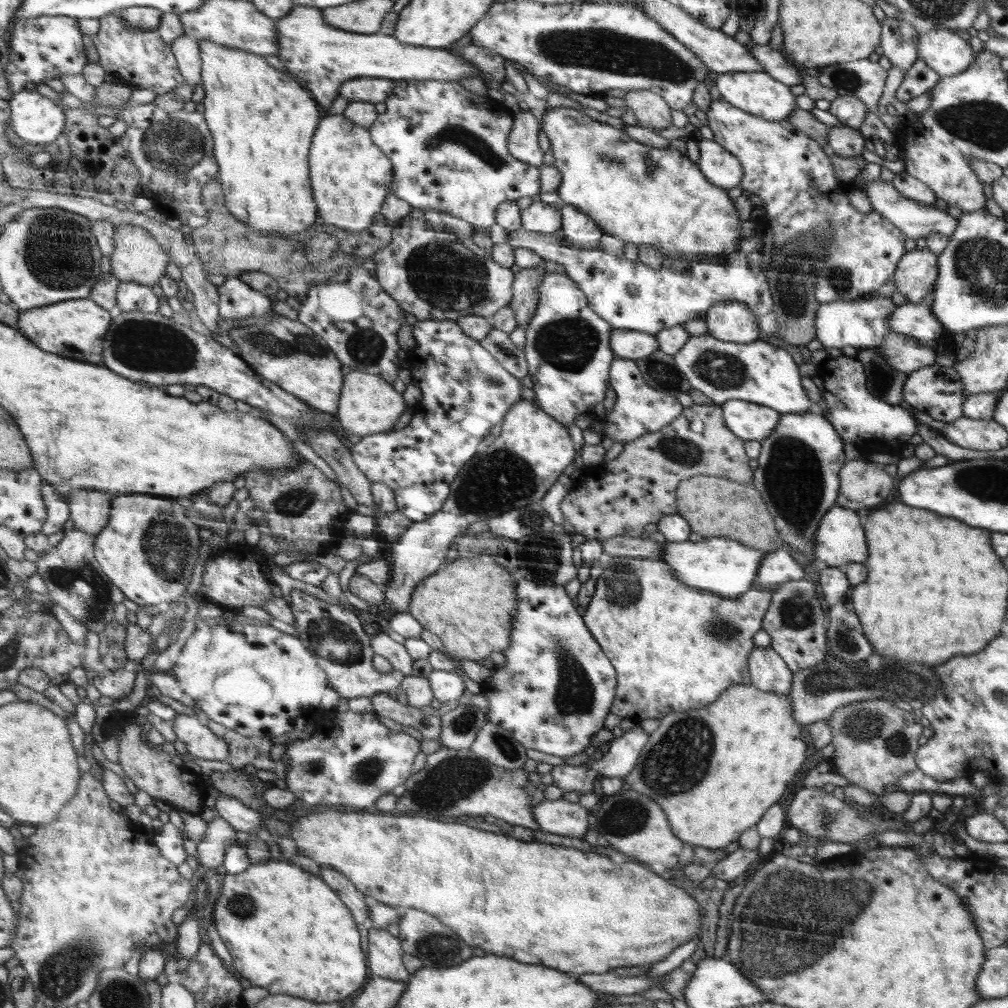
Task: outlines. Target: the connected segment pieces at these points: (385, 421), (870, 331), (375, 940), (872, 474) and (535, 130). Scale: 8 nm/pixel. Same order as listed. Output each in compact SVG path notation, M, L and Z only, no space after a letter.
M360 371L346 373L345 388L341 389L341 402L336 410L340 426L351 435L361 437L374 433L390 431L396 420L406 410L404 398L382 377Z
M876 296L868 299L854 299L851 301L836 301L821 304L818 307L814 324L816 338L825 349L876 347L884 341L886 334L890 333L889 318L897 309L897 305L890 297Z
M369 927L369 967L372 975L407 983L411 974L404 966L404 954L398 937L387 930Z
M870 460L846 461L840 472L840 496L836 504L850 510L878 508L892 490L892 476Z
M523 110L514 115L514 118L516 120L509 139L510 154L531 166L542 166L544 152L538 146L538 134L540 134L538 120L530 111Z

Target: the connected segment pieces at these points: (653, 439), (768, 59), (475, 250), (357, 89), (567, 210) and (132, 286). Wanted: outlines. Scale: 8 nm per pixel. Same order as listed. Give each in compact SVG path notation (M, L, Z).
M710 402L705 405L695 403L685 408L670 425L658 432L646 433L624 445L618 457L604 464L589 465L582 469L585 481L575 483L569 494L560 503L563 515L571 521L576 538L605 541L614 537L639 536L644 526L657 523L662 517L677 512L676 492L682 481L698 475L726 476L736 482L752 482L754 471L745 452L745 440L735 435L725 424L721 405Z
M752 39L745 44L748 52L755 56L755 59L764 66L764 72L768 73L772 78L786 83L786 86L796 86L796 84L804 84L802 75L788 63L781 51L772 49L769 45L758 45Z
M420 214L411 215L398 221L393 227L392 240L381 252L374 253L370 265L374 267L378 282L390 290L402 310L411 312L417 320L453 320L466 315L491 318L513 300L513 282L516 275L511 269L494 262L491 254L479 247L472 238L458 238L452 232L437 231L428 226Z
M362 77L345 82L340 95L348 101L364 101L377 104L386 102L394 94L396 80L380 77Z
M560 205L565 243L579 249L598 248L603 231L598 223L576 207Z
M123 282L118 294L117 312L141 310L158 313L162 308L162 300L152 288L140 282Z

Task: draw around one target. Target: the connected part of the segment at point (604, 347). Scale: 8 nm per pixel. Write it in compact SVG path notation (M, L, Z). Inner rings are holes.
M546 273L540 294L541 302L537 306L537 312L525 331L526 342L523 351L527 360L527 374L534 384L534 402L538 402L538 406L546 411L546 414L552 414L558 422L571 426L578 416L588 410L592 411L606 396L604 392L608 386L608 370L612 360L616 358L613 347L610 346L613 326L590 309L586 295L567 274Z

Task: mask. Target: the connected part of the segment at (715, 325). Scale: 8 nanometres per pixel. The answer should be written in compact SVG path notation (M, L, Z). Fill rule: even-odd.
M742 301L714 305L703 318L706 332L724 342L748 344L761 337L757 313Z

